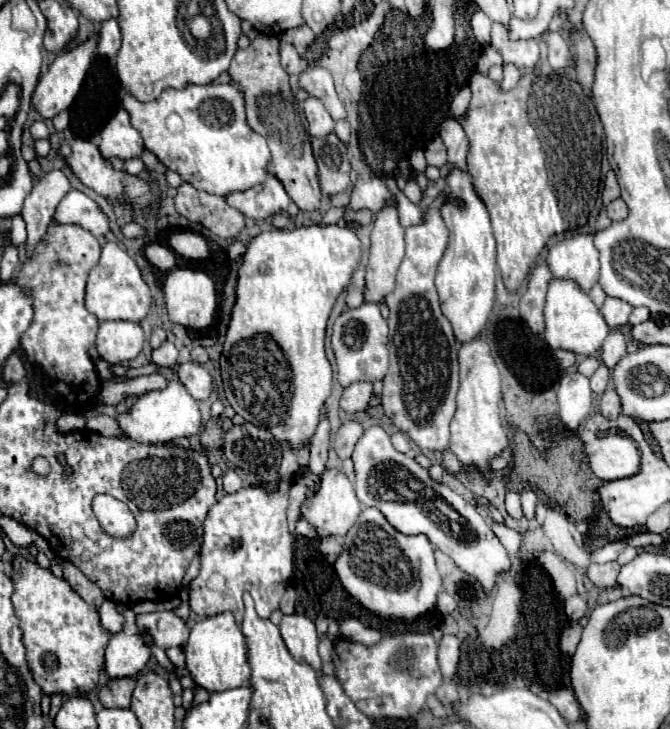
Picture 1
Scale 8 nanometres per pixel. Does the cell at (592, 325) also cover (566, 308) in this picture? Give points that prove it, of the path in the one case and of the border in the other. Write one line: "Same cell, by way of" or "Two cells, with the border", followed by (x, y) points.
Same cell, by way of (577, 324)

